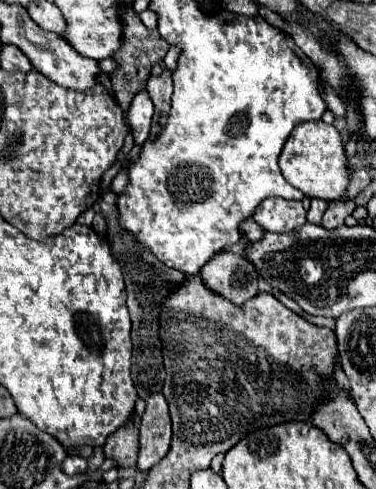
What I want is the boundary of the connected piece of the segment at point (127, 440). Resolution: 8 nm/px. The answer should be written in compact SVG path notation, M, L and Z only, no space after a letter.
M133 413L125 427L119 427L105 443L105 457L117 459L119 467L133 467L139 453L139 425L141 417Z

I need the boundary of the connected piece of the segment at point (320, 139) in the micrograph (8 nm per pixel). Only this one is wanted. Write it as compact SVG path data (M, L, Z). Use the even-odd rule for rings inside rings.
M307 121L293 129L281 151L279 167L283 177L309 199L337 201L345 195L351 181L351 169L347 165L347 153L341 135L333 125L327 125L323 121ZM319 195L333 195L333 197L319 197Z

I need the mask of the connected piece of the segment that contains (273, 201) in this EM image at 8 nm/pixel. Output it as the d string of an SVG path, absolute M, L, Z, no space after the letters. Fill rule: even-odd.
M269 197L261 203L255 213L253 221L263 231L275 233L291 233L305 225L305 209L301 201L287 201L281 197Z

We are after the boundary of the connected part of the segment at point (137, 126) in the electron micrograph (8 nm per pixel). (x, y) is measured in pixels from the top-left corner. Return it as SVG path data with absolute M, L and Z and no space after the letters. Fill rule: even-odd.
M144 89L135 95L128 113L130 132L136 145L143 145L148 138L153 115L154 104Z

